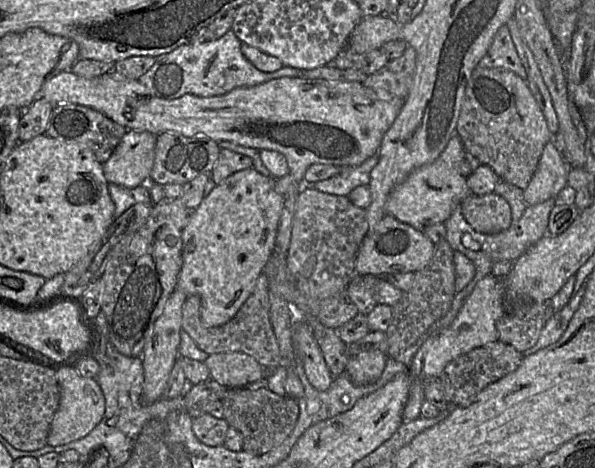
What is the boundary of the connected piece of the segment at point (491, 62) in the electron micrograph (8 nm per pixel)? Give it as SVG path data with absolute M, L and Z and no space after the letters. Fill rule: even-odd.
M508 24L502 26L485 54L479 61L480 68L503 68L525 78L525 69L518 56Z

